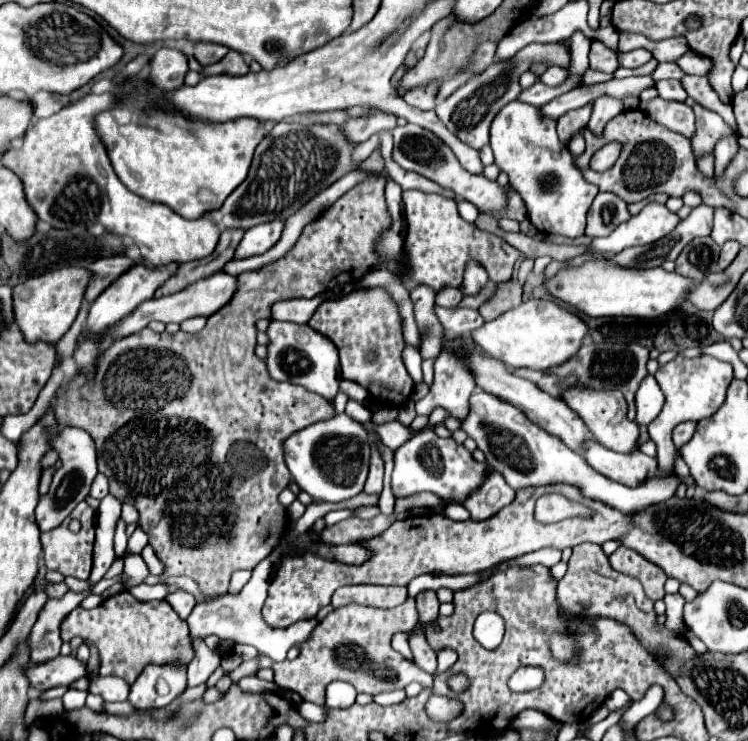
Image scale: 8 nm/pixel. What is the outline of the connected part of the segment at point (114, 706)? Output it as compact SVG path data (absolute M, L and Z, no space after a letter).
M128 701L108 703L104 702L105 712L113 715L131 715L134 713L140 713L138 709L134 709Z

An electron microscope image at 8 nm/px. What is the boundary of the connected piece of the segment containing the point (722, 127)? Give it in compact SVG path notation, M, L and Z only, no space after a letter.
M688 97L686 103L688 103L688 105L692 107L692 111L696 113L696 135L694 135L694 139L692 139L694 155L698 157L698 153L700 153L700 155L712 153L716 141L718 141L720 137L724 137L724 135L732 135L732 129L724 123L724 119L722 119L718 113L710 111L710 109L706 109L706 107L702 107L702 105L698 105L692 97Z

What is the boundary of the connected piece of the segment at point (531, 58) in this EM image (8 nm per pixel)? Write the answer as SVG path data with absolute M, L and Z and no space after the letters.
M530 43L524 49L520 49L516 53L516 57L508 59L508 61L494 61L484 73L472 77L470 81L466 81L456 93L452 93L448 99L444 99L442 103L436 105L436 115L438 119L446 125L446 129L450 133L454 133L460 141L464 141L466 145L474 147L474 149L482 149L484 145L488 145L488 131L490 131L490 123L496 117L496 113L508 105L510 101L518 99L522 87L520 87L520 75L526 73L532 63L546 63L548 67L558 65L562 69L570 69L570 49L564 43Z

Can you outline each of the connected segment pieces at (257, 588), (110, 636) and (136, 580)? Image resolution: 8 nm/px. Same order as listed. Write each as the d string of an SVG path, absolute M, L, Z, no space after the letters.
M276 549L268 559L264 559L252 571L250 581L244 585L244 589L238 595L224 593L224 595L218 595L214 601L198 603L192 609L190 617L186 619L188 627L190 627L190 639L192 641L202 639L204 641L208 635L220 635L220 639L230 639L234 643L252 645L262 655L268 655L274 661L284 661L290 647L296 647L296 645L302 645L304 641L308 641L308 637L312 637L312 629L318 625L316 619L300 621L300 629L272 629L270 625L266 625L266 621L260 615L260 609L262 609L266 595L268 595L266 593L268 585L270 585L270 579L272 579L272 573L274 573L274 567L278 561L280 561L280 551Z
M122 591L120 595L106 599L104 607L100 609L92 611L74 609L60 623L60 637L62 641L70 641L76 635L92 641L98 647L102 661L100 675L116 675L130 685L150 663L164 665L176 659L190 663L194 657L194 649L188 639L186 621L182 621L166 601L142 603L134 599L128 591Z
M126 555L124 557L124 589L132 589L140 583L144 583L144 579L148 577L148 567L144 563L144 559L140 555Z

